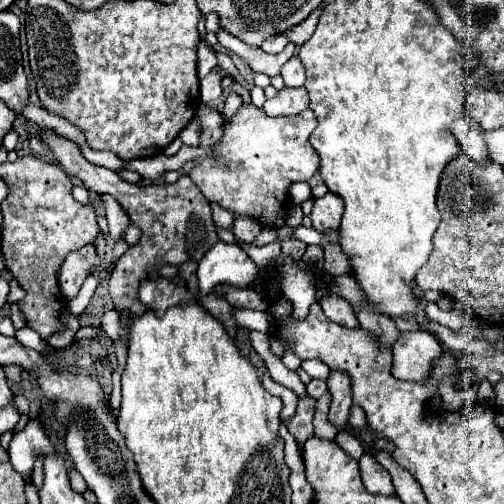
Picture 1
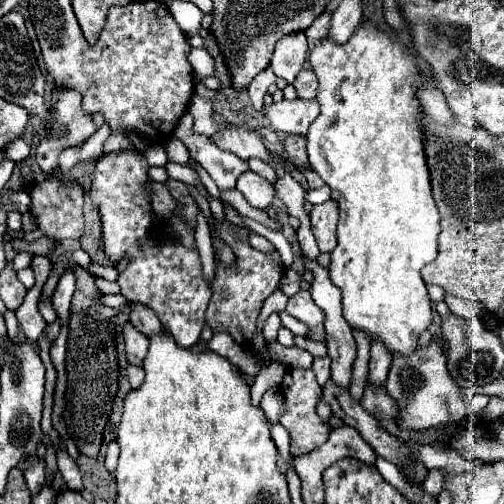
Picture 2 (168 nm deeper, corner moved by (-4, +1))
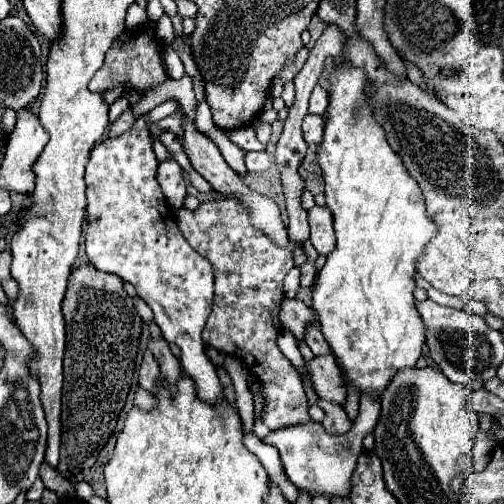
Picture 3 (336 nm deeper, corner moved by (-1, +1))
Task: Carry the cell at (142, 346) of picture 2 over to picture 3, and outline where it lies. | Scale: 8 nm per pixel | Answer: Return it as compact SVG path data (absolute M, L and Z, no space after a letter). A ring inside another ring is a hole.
M150 350L144 352L144 360L142 360L142 366L140 366L140 376L138 376L138 382L140 386L144 386L148 392L154 390L154 384L160 376L160 366L156 364L156 358L152 356Z

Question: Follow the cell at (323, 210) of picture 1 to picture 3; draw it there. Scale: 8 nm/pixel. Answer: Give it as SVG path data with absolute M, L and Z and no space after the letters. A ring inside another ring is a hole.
M314 206L308 212L308 222L310 222L310 242L314 244L318 254L328 256L336 246L332 212L326 206Z

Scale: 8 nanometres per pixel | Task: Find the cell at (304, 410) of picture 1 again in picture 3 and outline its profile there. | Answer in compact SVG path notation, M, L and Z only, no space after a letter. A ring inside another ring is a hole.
M232 198L204 202L198 210L182 206L176 212L176 224L188 244L214 268L214 304L202 332L204 342L228 356L240 358L246 370L264 384L268 400L264 424L270 430L308 424L312 418L300 374L276 346L280 332L278 310L284 300L282 280L294 266L292 254L256 230L240 202Z

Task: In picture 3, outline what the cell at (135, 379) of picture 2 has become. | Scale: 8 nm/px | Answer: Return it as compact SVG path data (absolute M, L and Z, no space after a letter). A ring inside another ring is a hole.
M136 388L136 396L134 396L134 404L136 406L140 406L140 408L144 408L144 410L152 410L154 408L154 398L148 394L148 390L144 390L144 388Z

